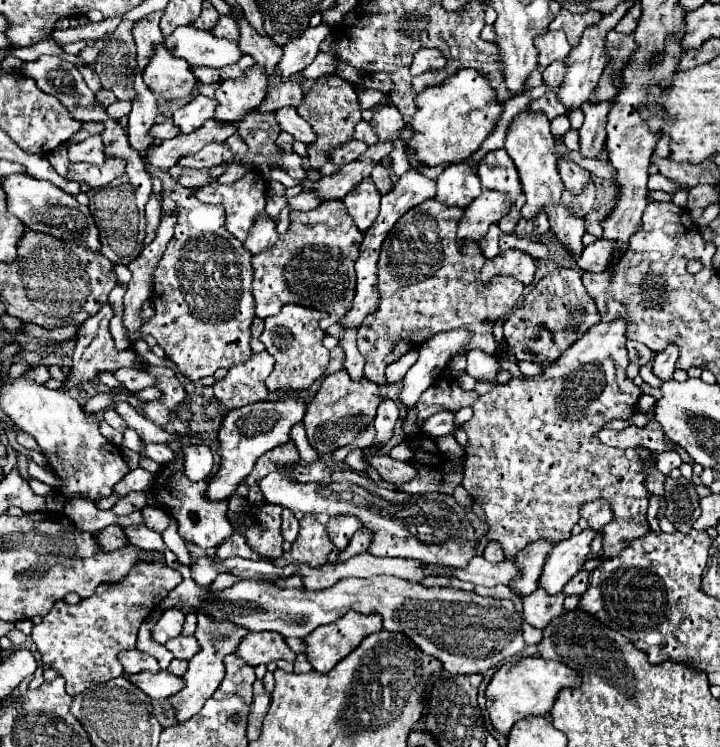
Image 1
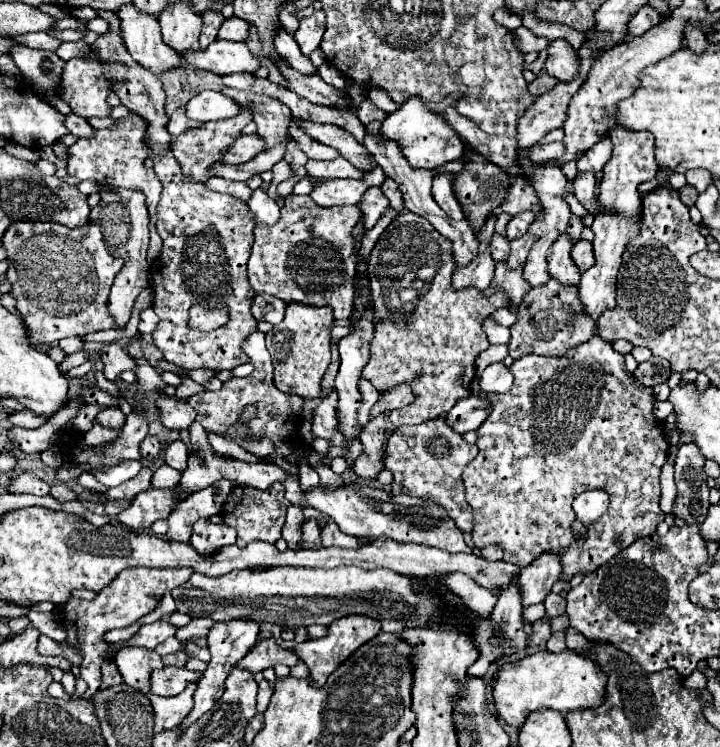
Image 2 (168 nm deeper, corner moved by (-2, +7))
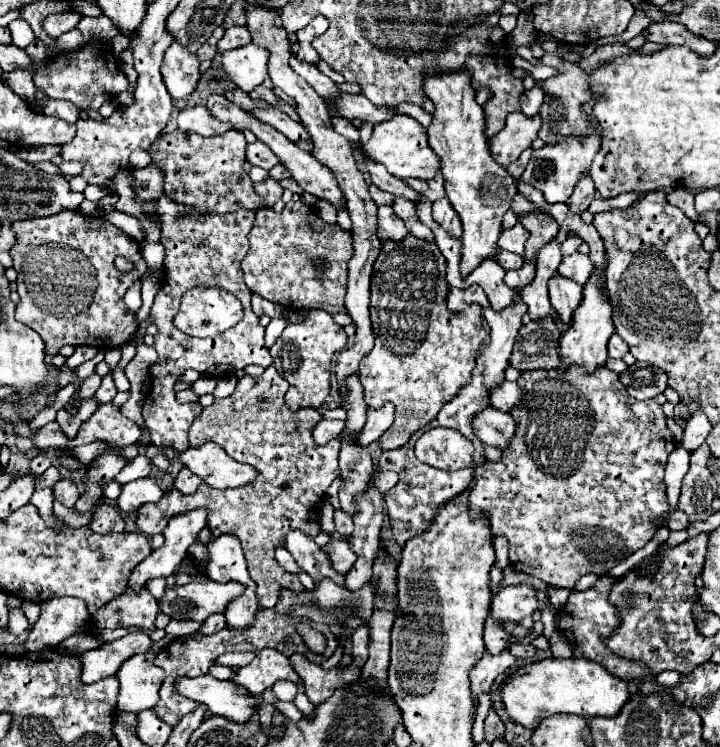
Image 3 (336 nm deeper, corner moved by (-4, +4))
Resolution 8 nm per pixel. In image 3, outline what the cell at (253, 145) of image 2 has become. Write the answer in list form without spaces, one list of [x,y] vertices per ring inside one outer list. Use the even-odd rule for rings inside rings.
[[[254,141],[248,145],[246,149],[246,161],[252,165],[258,165],[266,171],[270,171],[274,165],[278,165],[278,157],[274,157],[274,153],[270,153],[270,149],[266,149],[266,145],[262,145],[262,141]]]

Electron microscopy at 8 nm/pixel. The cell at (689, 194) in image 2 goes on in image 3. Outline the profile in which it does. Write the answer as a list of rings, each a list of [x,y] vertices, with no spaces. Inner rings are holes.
[[[674,189],[674,191],[668,193],[668,201],[670,201],[674,207],[682,209],[688,219],[700,221],[700,219],[698,219],[698,213],[696,213],[696,209],[694,209],[694,193],[690,193],[690,191],[686,191],[686,189]]]

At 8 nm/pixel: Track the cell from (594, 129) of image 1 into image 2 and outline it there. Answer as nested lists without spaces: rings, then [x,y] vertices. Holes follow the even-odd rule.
[[[608,136],[600,138],[600,142],[596,146],[592,146],[592,150],[588,150],[580,160],[578,160],[578,172],[592,172],[598,174],[602,172],[604,164],[608,162],[608,158],[612,156],[612,142]]]

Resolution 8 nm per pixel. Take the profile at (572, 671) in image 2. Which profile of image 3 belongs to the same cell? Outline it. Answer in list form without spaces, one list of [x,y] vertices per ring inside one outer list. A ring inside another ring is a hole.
[[[542,659],[528,663],[524,673],[512,675],[504,681],[500,699],[506,707],[508,717],[522,727],[534,729],[540,725],[542,719],[556,715],[556,713],[572,713],[586,719],[592,717],[614,717],[622,709],[628,699],[628,685],[626,681],[608,673],[606,667],[594,663],[590,659]]]

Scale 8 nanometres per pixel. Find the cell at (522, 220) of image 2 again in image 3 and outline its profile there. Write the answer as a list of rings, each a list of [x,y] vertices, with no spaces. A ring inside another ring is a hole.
[[[516,223],[512,229],[504,229],[498,239],[500,249],[512,251],[516,255],[524,253],[524,243],[526,243],[526,229],[520,223]]]

